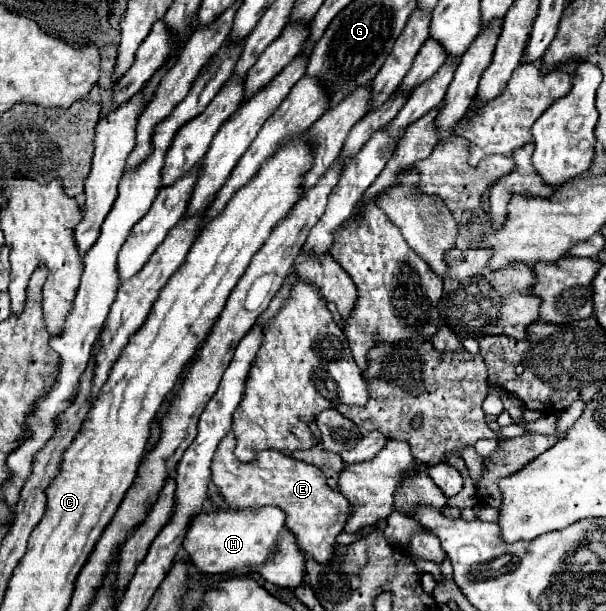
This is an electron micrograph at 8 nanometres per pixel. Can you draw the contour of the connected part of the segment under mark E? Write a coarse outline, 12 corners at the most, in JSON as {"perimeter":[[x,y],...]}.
{"perimeter":[[276,450],[234,456],[212,482],[232,508],[278,506],[298,546],[328,560],[350,502],[314,464]]}

